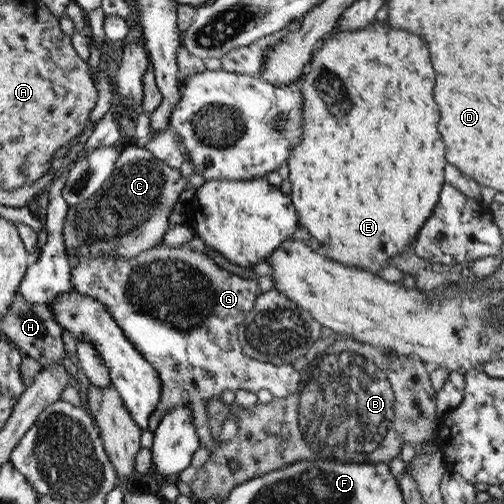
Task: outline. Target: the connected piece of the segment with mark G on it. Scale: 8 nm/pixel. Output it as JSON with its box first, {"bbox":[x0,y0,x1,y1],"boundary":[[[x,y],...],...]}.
{"bbox":[67,242,301,450],"boundary":[[[159,242],[129,260],[109,258],[109,256],[95,256],[95,258],[69,256],[67,264],[69,264],[69,275],[71,275],[74,290],[79,294],[90,296],[110,309],[111,318],[125,338],[157,371],[157,377],[161,380],[161,396],[153,414],[147,418],[149,419],[147,428],[151,432],[157,426],[161,415],[167,413],[171,407],[185,403],[191,409],[191,419],[195,425],[199,446],[213,450],[215,433],[209,430],[206,401],[220,396],[223,390],[231,390],[233,393],[236,390],[249,390],[254,393],[267,390],[274,398],[287,398],[289,394],[298,392],[301,387],[301,375],[293,369],[291,363],[275,365],[258,362],[245,356],[241,351],[236,338],[236,328],[251,310],[257,295],[262,293],[256,281],[228,273],[218,267],[205,253],[192,250],[189,242],[177,248],[167,248]]]}

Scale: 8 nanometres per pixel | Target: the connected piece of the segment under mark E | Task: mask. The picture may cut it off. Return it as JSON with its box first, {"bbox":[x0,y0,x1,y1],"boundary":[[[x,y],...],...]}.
{"bbox":[287,22,443,271],"boundary":[[[369,22],[361,30],[349,30],[349,32],[335,32],[329,40],[321,42],[310,54],[310,60],[301,74],[302,84],[302,140],[295,146],[287,160],[288,181],[290,187],[290,201],[296,211],[297,225],[307,230],[307,234],[317,240],[319,246],[324,248],[329,259],[347,267],[355,267],[363,271],[381,271],[386,268],[393,256],[399,256],[401,252],[410,250],[411,242],[415,240],[417,232],[432,214],[438,194],[443,186],[443,142],[437,134],[437,104],[433,102],[431,90],[435,84],[435,72],[431,68],[427,46],[421,38],[407,34],[403,30],[393,30],[386,23]]]}

